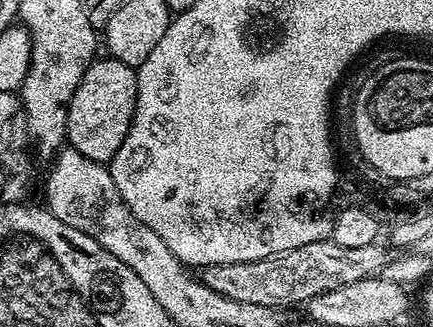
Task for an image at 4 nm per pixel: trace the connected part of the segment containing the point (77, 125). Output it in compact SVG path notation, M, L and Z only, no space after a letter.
M108 56L98 57L87 68L83 80L79 80L75 96L71 96L69 101L65 129L68 145L83 152L87 160L95 160L102 164L112 162L115 152L119 152L119 144L123 144L131 128L136 103L136 69Z

